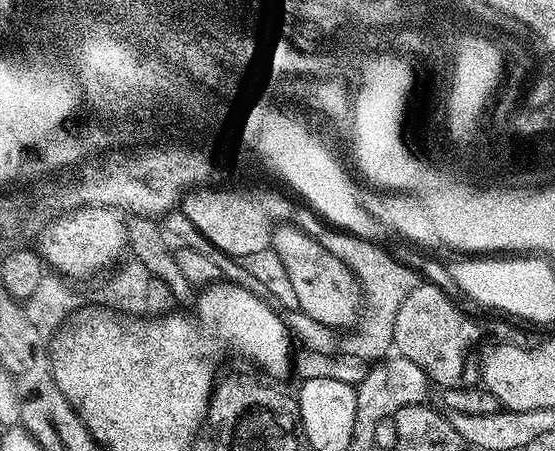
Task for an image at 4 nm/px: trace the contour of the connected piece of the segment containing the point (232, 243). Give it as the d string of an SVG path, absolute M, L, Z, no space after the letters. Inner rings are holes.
M257 184L251 185L244 192L202 187L201 196L191 192L185 194L181 211L207 240L238 260L256 254L263 249L263 245L270 243L280 223L294 223L298 219L293 201L271 188Z

